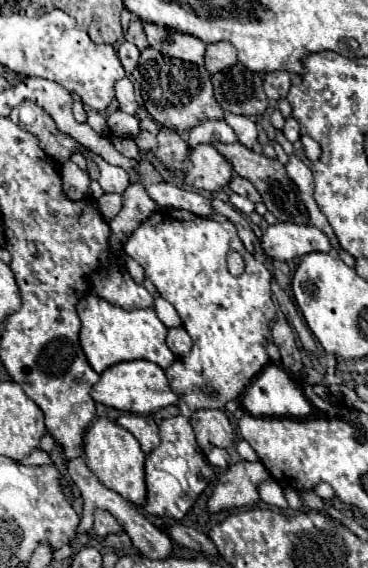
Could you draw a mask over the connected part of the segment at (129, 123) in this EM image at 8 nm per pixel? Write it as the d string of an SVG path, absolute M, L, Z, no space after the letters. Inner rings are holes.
M121 109L113 111L107 119L111 133L117 137L137 137L139 135L139 119L135 115L127 115Z

